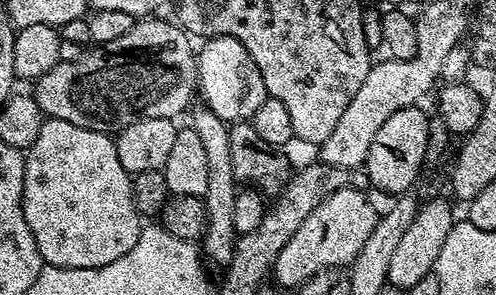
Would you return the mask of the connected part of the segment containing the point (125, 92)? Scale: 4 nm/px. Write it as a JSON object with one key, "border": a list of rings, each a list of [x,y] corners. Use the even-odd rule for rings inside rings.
{"border":[[[142,17],[135,22],[132,29],[128,29],[128,33],[124,33],[124,37],[120,37],[117,41],[108,41],[101,45],[91,46],[89,49],[83,50],[80,61],[68,61],[67,63],[57,63],[52,69],[48,69],[48,73],[44,73],[44,77],[33,80],[32,94],[40,105],[43,116],[59,119],[60,121],[68,121],[71,125],[80,125],[84,129],[92,129],[93,131],[105,131],[107,133],[117,133],[122,128],[132,125],[141,119],[168,119],[177,120],[177,115],[185,109],[190,103],[190,98],[195,98],[196,88],[198,85],[198,61],[196,58],[196,47],[192,42],[191,36],[183,31],[177,22],[169,23],[166,19],[158,19],[159,17]]]}

